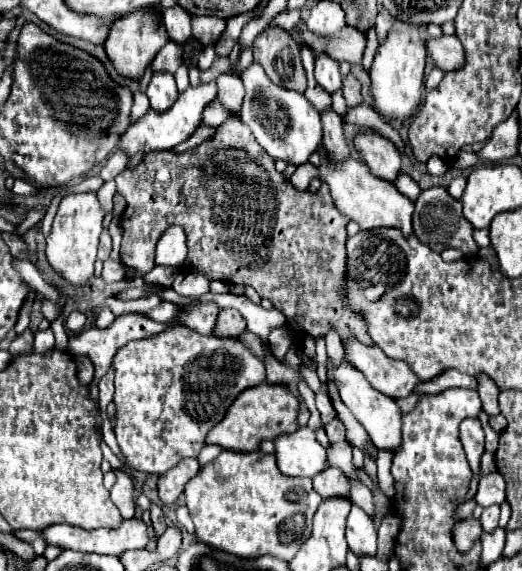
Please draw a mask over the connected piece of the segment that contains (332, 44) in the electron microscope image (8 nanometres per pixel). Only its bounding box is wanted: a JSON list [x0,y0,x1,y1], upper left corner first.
[295,23,367,65]

